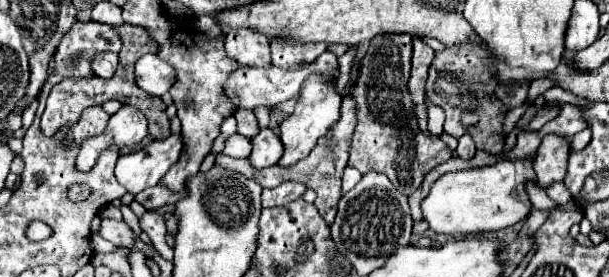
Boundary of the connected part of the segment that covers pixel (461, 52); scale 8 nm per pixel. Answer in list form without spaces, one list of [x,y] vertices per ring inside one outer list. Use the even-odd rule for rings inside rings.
[[[475,43],[465,45],[453,45],[445,47],[443,51],[435,53],[435,59],[429,67],[429,79],[427,79],[427,95],[433,103],[441,105],[447,119],[445,119],[445,133],[453,137],[461,137],[469,133],[477,145],[477,149],[483,149],[487,153],[501,153],[505,147],[505,135],[503,135],[503,121],[507,117],[507,109],[501,99],[495,97],[497,77],[493,73],[493,59],[485,57],[485,49]],[[465,113],[475,113],[479,117],[479,123],[473,127],[463,127],[461,117]]]

